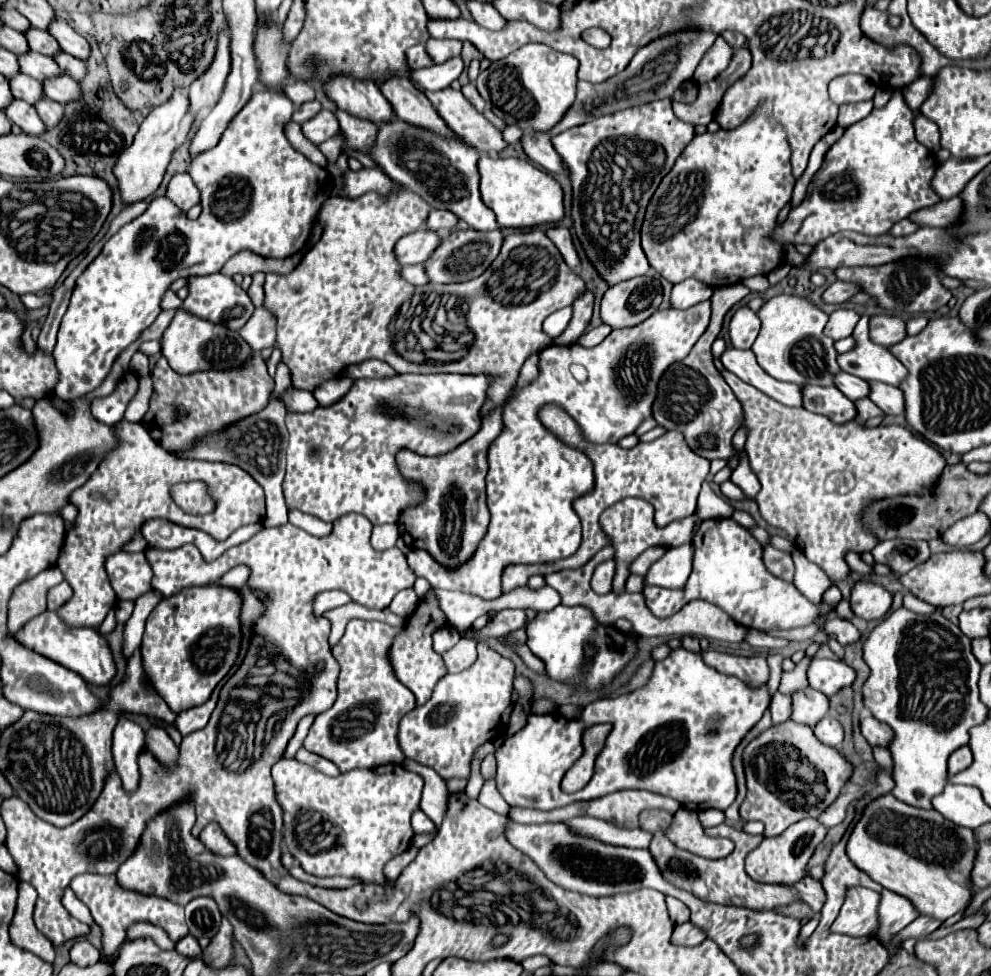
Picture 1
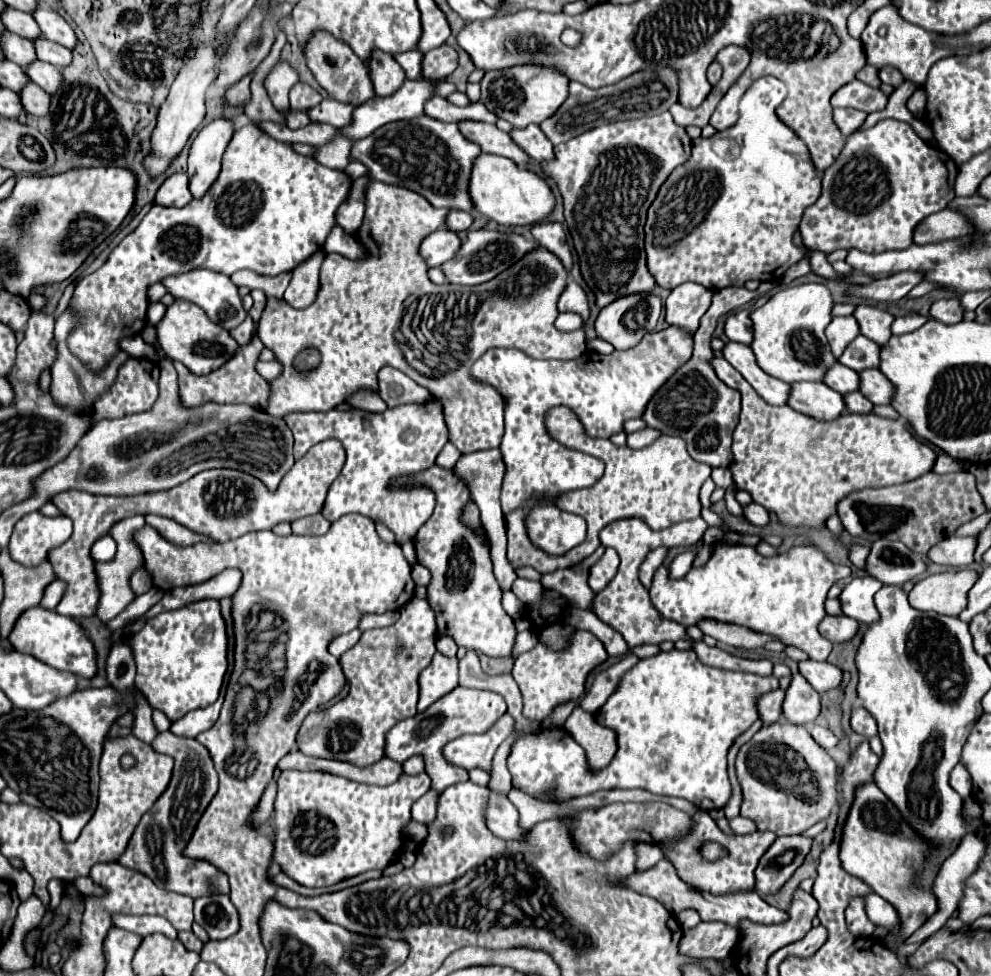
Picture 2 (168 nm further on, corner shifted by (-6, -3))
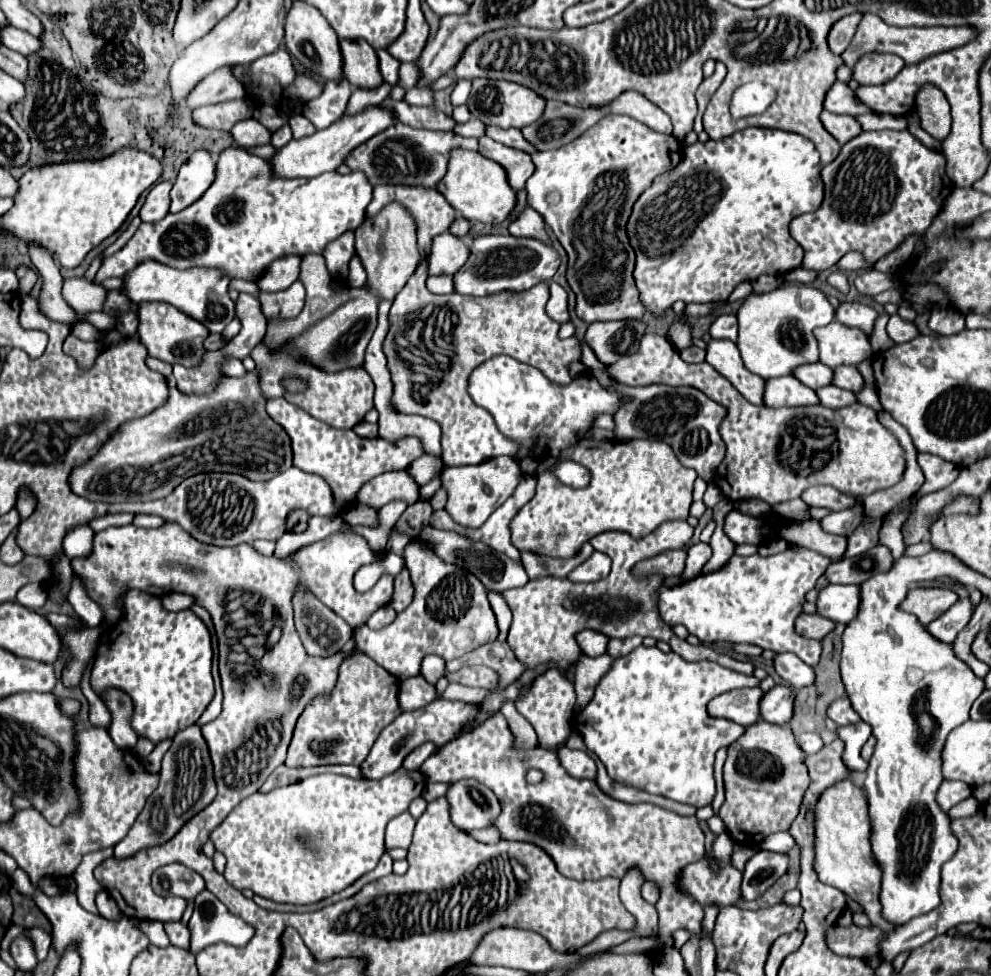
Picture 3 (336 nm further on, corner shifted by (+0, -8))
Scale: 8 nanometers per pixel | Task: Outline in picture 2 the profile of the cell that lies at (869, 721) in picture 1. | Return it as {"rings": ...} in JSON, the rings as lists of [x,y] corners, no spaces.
{"rings":[[[855,707],[853,709],[853,715],[851,715],[851,727],[855,733],[871,739],[871,737],[877,737],[877,723],[875,719],[871,717],[871,713],[863,707]]]}

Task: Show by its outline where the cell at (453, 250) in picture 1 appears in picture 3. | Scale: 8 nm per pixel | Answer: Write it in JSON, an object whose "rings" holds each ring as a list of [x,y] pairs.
{"rings":[[[479,236],[473,240],[471,256],[465,266],[453,276],[455,292],[463,296],[491,296],[503,290],[523,292],[533,288],[539,282],[549,282],[559,268],[559,254],[547,242],[531,240],[531,238],[515,238],[507,236]]]}

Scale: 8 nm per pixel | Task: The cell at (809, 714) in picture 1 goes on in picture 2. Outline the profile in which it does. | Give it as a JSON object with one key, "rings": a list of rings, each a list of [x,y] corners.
{"rings":[[[795,673],[783,701],[783,717],[795,725],[807,725],[819,717],[821,713],[819,705],[821,705],[819,693],[813,691],[809,683],[805,683],[805,677],[801,673]]]}

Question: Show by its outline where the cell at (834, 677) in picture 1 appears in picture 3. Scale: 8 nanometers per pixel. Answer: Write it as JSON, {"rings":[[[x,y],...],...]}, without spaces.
{"rings":[[[775,654],[773,658],[775,672],[789,682],[793,688],[803,688],[815,682],[815,672],[811,666],[807,666],[803,660],[799,660],[795,654]]]}

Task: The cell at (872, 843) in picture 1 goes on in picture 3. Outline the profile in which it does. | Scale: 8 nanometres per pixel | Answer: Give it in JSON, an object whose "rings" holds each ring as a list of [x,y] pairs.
{"rings":[[[841,780],[827,788],[819,802],[815,804],[815,872],[823,884],[835,886],[845,892],[851,900],[865,908],[865,914],[873,924],[889,934],[893,924],[881,918],[879,890],[881,890],[881,868],[873,860],[871,844],[869,844],[871,824],[867,814],[867,798],[865,790],[855,786],[851,780]]]}

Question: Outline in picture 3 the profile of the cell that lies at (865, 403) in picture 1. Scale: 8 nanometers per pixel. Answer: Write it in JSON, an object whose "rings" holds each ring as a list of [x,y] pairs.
{"rings":[[[829,384],[827,388],[817,388],[815,392],[819,396],[819,402],[827,408],[843,408],[843,406],[849,406],[849,404],[857,402],[855,394],[851,394],[843,388],[837,388],[833,384]]]}

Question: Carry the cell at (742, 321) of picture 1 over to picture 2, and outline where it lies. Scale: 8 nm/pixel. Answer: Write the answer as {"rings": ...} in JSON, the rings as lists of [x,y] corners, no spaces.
{"rings":[[[737,311],[733,315],[727,317],[725,321],[725,335],[729,337],[729,341],[737,341],[743,345],[751,345],[753,341],[753,321],[749,319],[749,311]]]}

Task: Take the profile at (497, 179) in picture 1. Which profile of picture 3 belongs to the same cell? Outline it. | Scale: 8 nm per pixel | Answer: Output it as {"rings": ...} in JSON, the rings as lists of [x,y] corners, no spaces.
{"rings":[[[463,148],[451,152],[451,162],[447,164],[447,176],[443,176],[437,190],[469,222],[499,224],[511,214],[515,206],[515,192],[511,190],[503,168],[497,162],[481,156],[479,152]]]}

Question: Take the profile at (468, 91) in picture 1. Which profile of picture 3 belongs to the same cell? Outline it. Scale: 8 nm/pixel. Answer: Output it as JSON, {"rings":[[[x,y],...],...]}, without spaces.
{"rings":[[[411,88],[405,92],[403,100],[407,104],[415,104],[415,106],[433,106],[433,92],[421,90],[421,88]]]}

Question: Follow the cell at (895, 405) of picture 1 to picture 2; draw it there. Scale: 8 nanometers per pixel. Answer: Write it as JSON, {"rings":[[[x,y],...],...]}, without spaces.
{"rings":[[[865,369],[861,371],[861,387],[859,391],[873,403],[873,405],[891,405],[895,395],[893,383],[885,379],[879,369]]]}

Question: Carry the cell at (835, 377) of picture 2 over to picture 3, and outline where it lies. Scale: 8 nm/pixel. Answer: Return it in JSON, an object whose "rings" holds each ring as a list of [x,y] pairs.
{"rings":[[[815,362],[815,364],[803,364],[803,366],[795,368],[793,376],[795,376],[799,382],[803,382],[805,386],[809,386],[809,388],[815,390],[815,388],[821,388],[821,386],[831,384],[833,372],[831,372],[831,368],[827,368],[825,364]]]}

